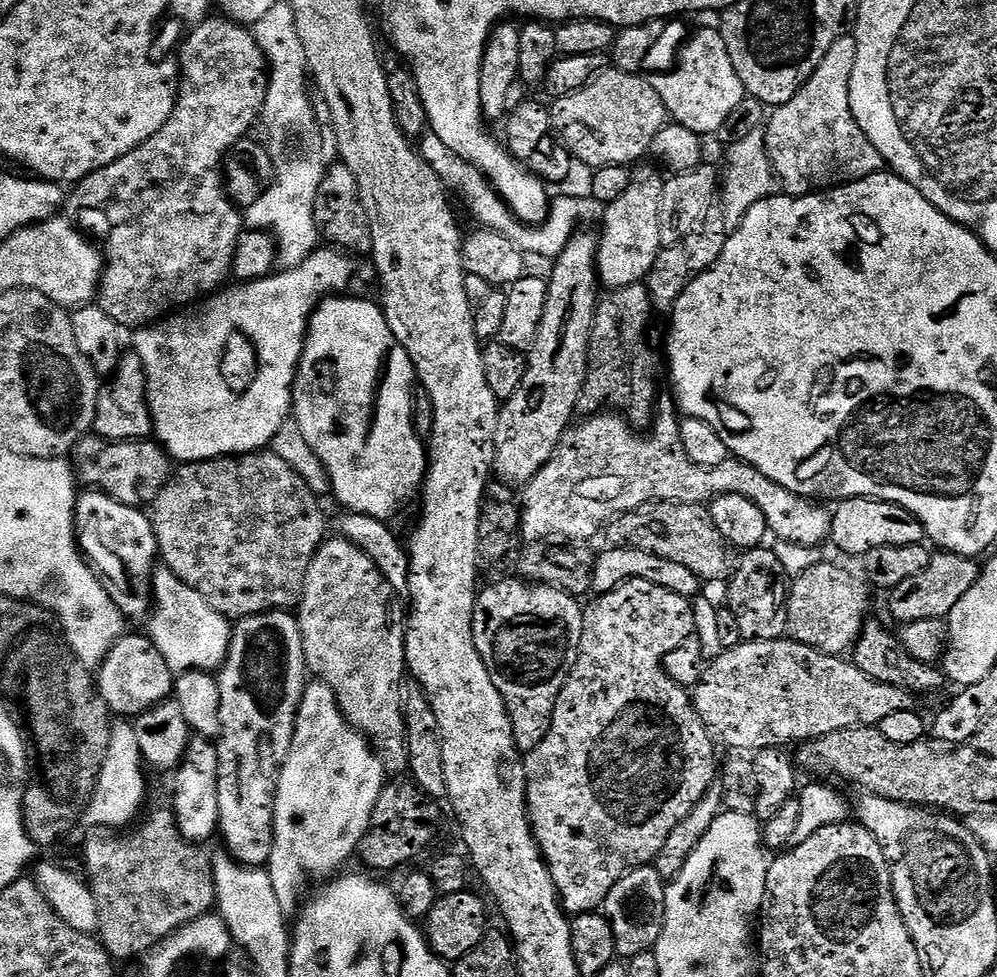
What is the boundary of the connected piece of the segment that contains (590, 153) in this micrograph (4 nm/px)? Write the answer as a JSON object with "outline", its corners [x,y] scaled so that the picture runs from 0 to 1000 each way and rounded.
{"outline":[[[610,68],[595,78],[588,89],[581,90],[570,98],[555,101],[552,106],[552,127],[560,136],[565,150],[569,151],[577,163],[579,160],[584,167],[591,168],[591,173],[594,174],[617,168],[634,170],[645,165],[651,159],[653,143],[668,128],[666,106],[654,91],[653,85],[649,81],[645,82],[646,80],[637,74],[624,74],[617,68]]]}

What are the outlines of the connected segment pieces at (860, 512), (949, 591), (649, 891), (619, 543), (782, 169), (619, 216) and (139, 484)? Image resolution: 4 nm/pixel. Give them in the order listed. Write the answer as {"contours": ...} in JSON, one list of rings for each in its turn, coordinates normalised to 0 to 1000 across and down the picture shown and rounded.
{"contours":[[[[870,508],[844,512],[834,521],[834,526],[834,556],[839,556],[851,569],[863,571],[881,559],[913,559],[928,552],[927,540],[917,528],[908,520],[900,520],[887,512],[873,512]]],[[[944,564],[936,568],[931,581],[925,588],[917,588],[917,592],[909,592],[905,600],[896,602],[890,607],[891,626],[897,634],[907,639],[916,639],[922,635],[941,635],[950,632],[957,620],[973,604],[983,591],[984,578],[973,569],[958,569],[956,565]]],[[[656,886],[637,888],[629,893],[612,911],[604,926],[605,937],[610,939],[614,949],[618,976],[622,981],[633,981],[645,974],[653,974],[658,969],[666,947],[667,898]]],[[[645,516],[631,524],[625,524],[608,537],[610,557],[616,561],[648,563],[660,571],[672,571],[688,579],[704,596],[725,595],[731,589],[730,565],[732,558],[714,533],[714,525],[700,516]]],[[[848,35],[844,37],[839,41],[837,47],[829,52],[828,57],[826,57],[824,63],[821,64],[816,76],[814,76],[809,84],[800,92],[800,96],[796,96],[796,100],[792,100],[792,104],[788,104],[782,111],[777,112],[777,114],[773,116],[772,122],[769,124],[768,150],[770,153],[770,161],[774,167],[774,175],[780,185],[781,191],[785,193],[789,200],[812,201],[816,197],[825,197],[831,192],[842,192],[845,188],[852,188],[858,184],[876,180],[879,176],[884,175],[885,165],[881,154],[869,141],[869,137],[863,132],[861,125],[855,119],[855,114],[853,113],[852,84],[853,80],[856,78],[858,59],[860,59],[860,41],[858,36]]],[[[649,168],[639,171],[634,176],[634,184],[628,192],[628,197],[612,210],[607,212],[606,225],[604,227],[604,237],[600,241],[600,251],[598,257],[599,284],[607,296],[630,294],[630,292],[643,290],[650,284],[655,270],[661,265],[666,247],[664,248],[665,228],[662,224],[663,201],[666,198],[667,181],[660,178],[661,173]]],[[[89,444],[85,450],[77,452],[70,475],[74,480],[75,490],[81,496],[84,494],[89,501],[104,504],[120,516],[138,521],[151,517],[154,509],[173,490],[175,482],[173,468],[151,449],[104,450],[95,444]]]]}

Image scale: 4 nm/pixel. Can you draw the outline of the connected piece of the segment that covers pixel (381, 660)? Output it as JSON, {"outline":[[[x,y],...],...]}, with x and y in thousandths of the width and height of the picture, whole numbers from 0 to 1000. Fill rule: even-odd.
{"outline":[[[344,551],[326,552],[321,562],[317,565],[317,570],[311,575],[311,583],[307,588],[305,597],[305,609],[301,612],[299,619],[299,634],[301,636],[301,648],[305,658],[305,676],[309,680],[309,687],[314,693],[320,694],[328,700],[334,708],[337,709],[337,719],[341,723],[341,728],[354,745],[360,747],[366,754],[371,755],[372,760],[378,767],[381,766],[401,766],[404,767],[407,762],[407,707],[401,699],[405,696],[407,689],[407,677],[405,675],[405,648],[406,640],[397,636],[397,631],[393,627],[393,612],[395,606],[391,603],[388,595],[385,594],[383,586],[376,579],[376,575],[368,569],[359,559],[352,556],[351,553]]]}

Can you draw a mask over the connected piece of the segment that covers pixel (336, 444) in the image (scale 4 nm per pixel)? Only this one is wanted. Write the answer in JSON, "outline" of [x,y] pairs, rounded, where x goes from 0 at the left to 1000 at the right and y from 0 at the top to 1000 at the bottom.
{"outline":[[[334,301],[316,312],[309,329],[309,339],[305,345],[305,359],[301,362],[301,371],[297,374],[297,389],[293,393],[293,421],[295,432],[303,440],[307,452],[311,452],[311,459],[319,465],[323,477],[329,486],[332,507],[338,508],[346,516],[350,525],[369,527],[371,530],[382,533],[392,533],[392,528],[412,510],[418,507],[419,501],[424,494],[424,485],[428,482],[428,464],[426,451],[417,447],[417,438],[409,431],[409,401],[401,397],[398,401],[392,401],[389,397],[381,397],[381,388],[385,385],[385,367],[389,359],[395,356],[393,339],[387,330],[384,318],[376,310],[369,307],[352,307],[349,301]]]}

